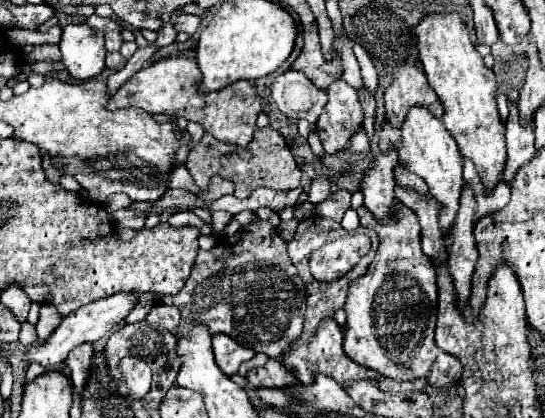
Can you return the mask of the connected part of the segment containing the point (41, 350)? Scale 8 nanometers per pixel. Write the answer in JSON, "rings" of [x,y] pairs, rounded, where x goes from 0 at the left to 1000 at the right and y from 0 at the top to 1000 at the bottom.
{"rings":[[[217,701],[217,706],[206,706],[206,711],[194,711],[194,715],[180,715],[180,720],[169,720],[165,730],[154,730],[147,734],[143,744],[128,749],[121,763],[114,763],[110,782],[77,821],[77,825],[62,825],[48,840],[44,859],[51,868],[73,868],[81,873],[84,883],[99,883],[106,878],[110,868],[117,868],[121,849],[139,830],[139,825],[150,825],[150,821],[172,821],[180,816],[183,806],[191,806],[206,782],[213,782],[217,773],[224,773],[235,749],[242,744],[242,734],[250,730],[250,706],[242,701]]]}

